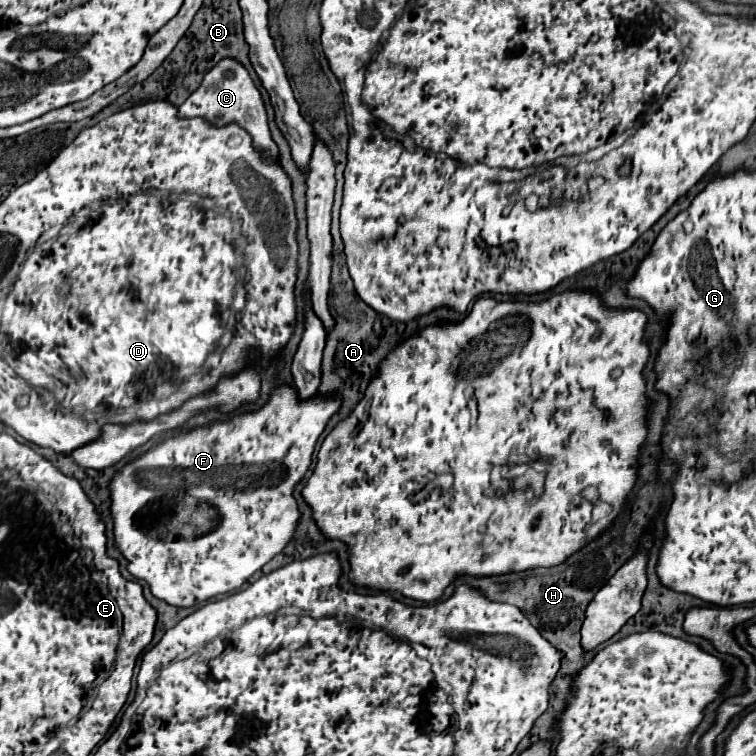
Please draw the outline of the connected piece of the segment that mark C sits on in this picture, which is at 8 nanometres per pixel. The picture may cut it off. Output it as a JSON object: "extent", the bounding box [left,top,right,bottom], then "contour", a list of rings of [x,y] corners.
{"extent":[179,58,277,154],"contour":[[[223,58],[205,74],[201,86],[179,106],[179,114],[181,118],[203,116],[203,118],[209,118],[209,122],[217,122],[217,124],[239,122],[241,128],[249,130],[259,150],[269,150],[269,154],[277,154],[277,144],[271,140],[271,134],[269,134],[267,114],[265,114],[261,94],[253,84],[249,72],[233,58]]]}

